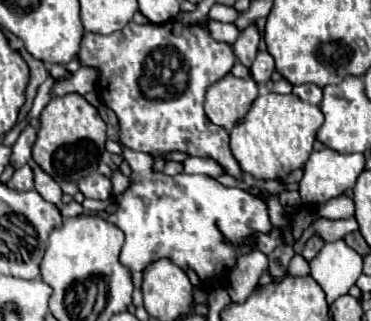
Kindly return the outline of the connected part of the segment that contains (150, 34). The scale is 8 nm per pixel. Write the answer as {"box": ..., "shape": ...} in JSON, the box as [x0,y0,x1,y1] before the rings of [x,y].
{"box":[80,22,242,178],"shape":[[[130,22],[126,28],[112,32],[108,36],[86,32],[80,44],[80,62],[84,66],[94,66],[100,70],[100,96],[104,104],[114,110],[120,122],[120,144],[130,150],[140,150],[152,156],[170,152],[188,152],[190,156],[208,156],[220,162],[226,172],[234,178],[242,176],[238,162],[230,152],[228,132],[208,120],[204,114],[204,96],[208,86],[226,76],[236,62],[232,48],[224,42],[212,40],[206,26],[184,26],[180,22],[168,22],[162,26],[148,24],[140,26]]]}

